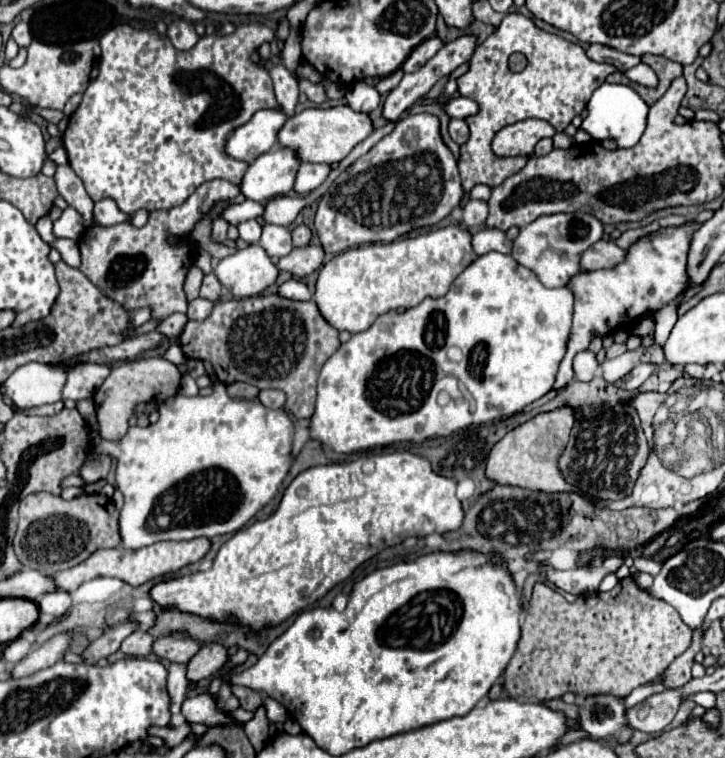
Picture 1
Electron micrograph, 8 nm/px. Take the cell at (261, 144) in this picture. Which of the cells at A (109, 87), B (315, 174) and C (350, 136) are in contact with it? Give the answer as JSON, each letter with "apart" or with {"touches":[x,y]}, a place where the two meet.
{"A":{"touches":[240,126]},"B":"apart","C":{"touches":[279,129]}}

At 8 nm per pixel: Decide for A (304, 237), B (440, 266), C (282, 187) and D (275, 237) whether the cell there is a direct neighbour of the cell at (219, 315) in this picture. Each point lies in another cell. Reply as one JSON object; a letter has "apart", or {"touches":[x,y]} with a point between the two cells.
{"A":"apart","B":{"touches":[323,316]},"C":"apart","D":"apart"}

